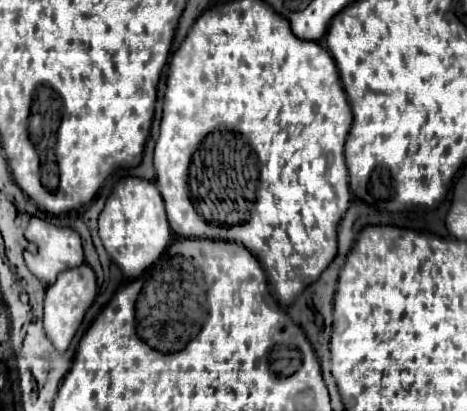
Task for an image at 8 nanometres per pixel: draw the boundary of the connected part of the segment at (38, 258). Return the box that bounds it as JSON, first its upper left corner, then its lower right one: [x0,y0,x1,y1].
[24,216,84,286]

